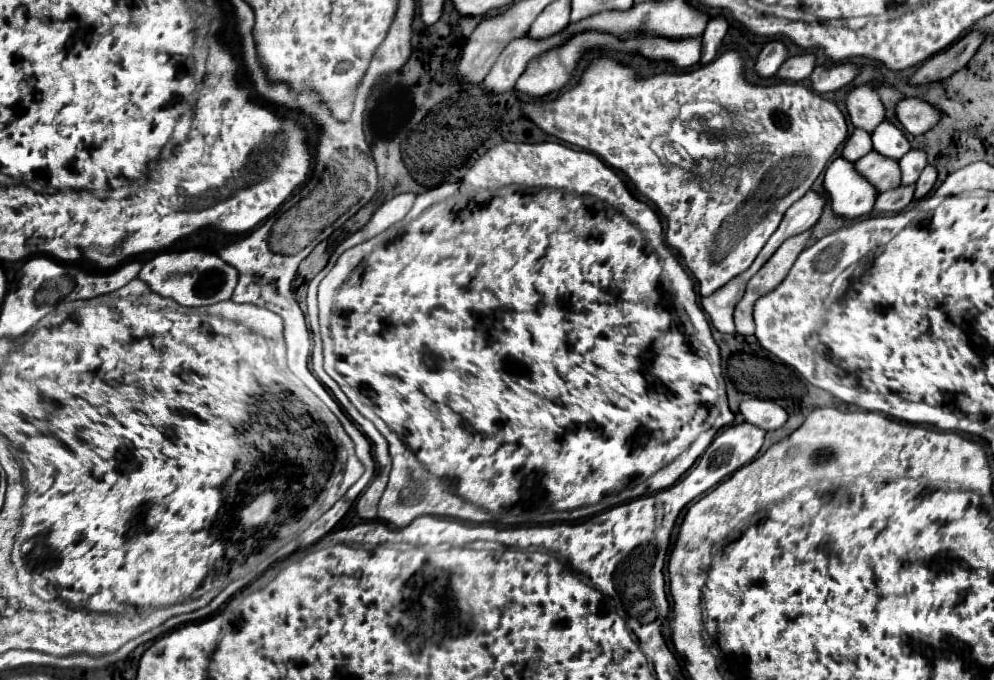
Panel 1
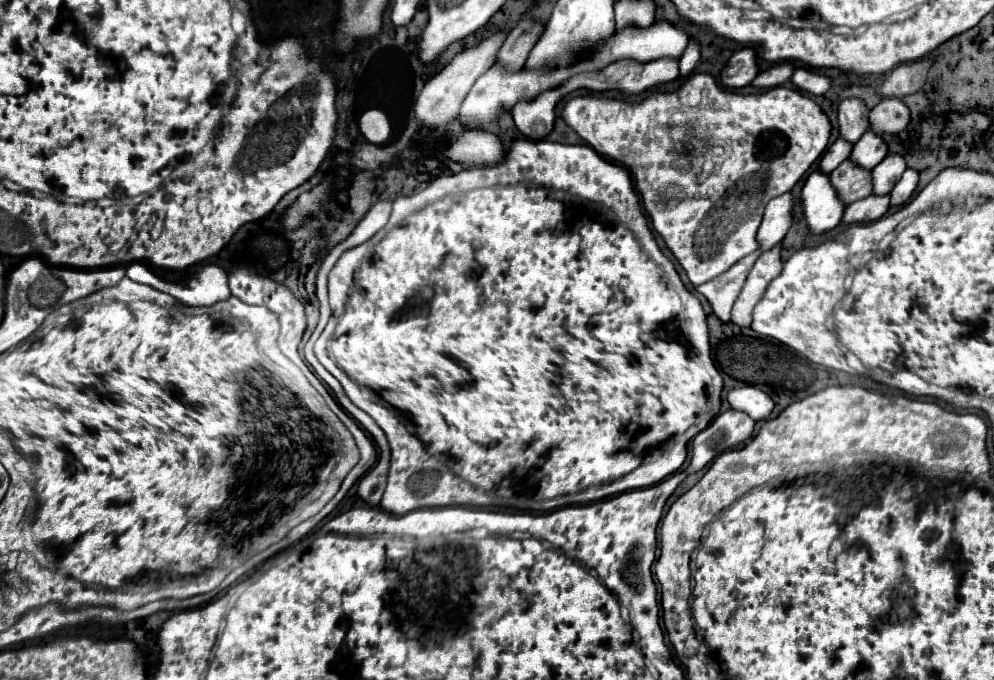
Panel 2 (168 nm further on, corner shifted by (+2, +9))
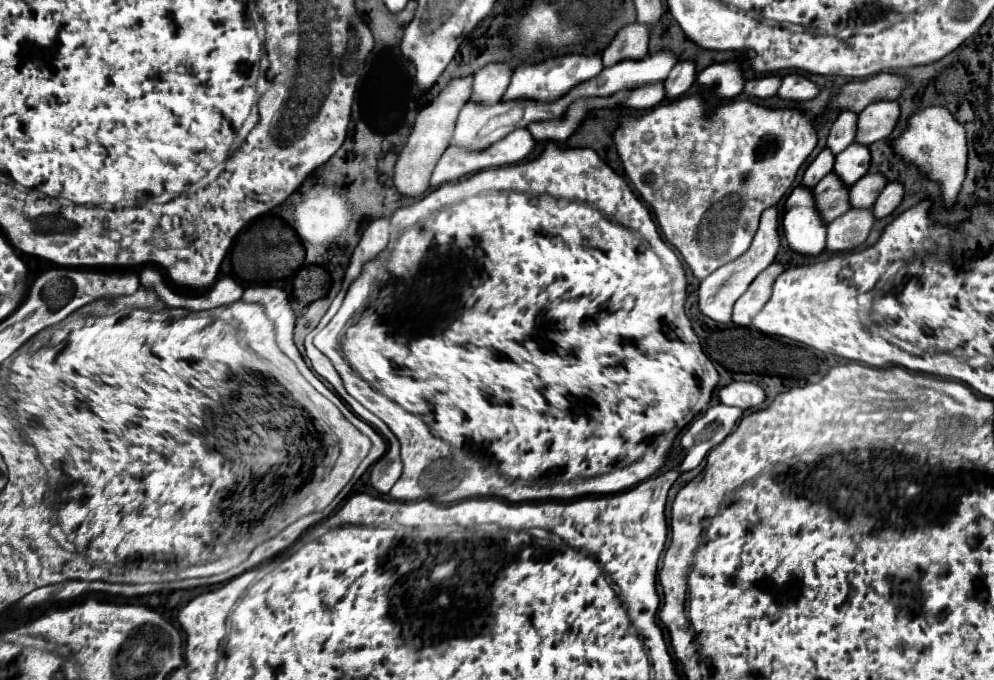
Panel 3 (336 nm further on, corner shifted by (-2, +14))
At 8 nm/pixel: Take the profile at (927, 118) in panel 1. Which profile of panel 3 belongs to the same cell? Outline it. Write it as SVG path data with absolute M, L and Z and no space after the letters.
M877 101L865 107L857 119L857 133L855 143L871 145L879 139L885 139L899 119L899 105L897 101Z

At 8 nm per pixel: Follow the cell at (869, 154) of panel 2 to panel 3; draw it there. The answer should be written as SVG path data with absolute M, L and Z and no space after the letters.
M849 145L843 153L835 157L833 173L837 173L837 177L845 187L851 187L867 173L869 161L871 161L871 155L865 145Z

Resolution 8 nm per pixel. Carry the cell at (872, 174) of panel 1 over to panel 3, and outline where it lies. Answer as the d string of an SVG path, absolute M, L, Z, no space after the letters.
M835 173L825 175L815 187L813 187L813 197L815 205L819 209L821 221L829 225L837 217L849 211L849 199L847 199L847 187L839 185L839 177Z

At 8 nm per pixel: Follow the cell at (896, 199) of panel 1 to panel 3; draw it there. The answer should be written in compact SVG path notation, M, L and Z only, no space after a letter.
M849 209L845 215L837 217L833 225L827 227L827 253L845 253L859 247L871 227L873 227L873 211L871 209Z

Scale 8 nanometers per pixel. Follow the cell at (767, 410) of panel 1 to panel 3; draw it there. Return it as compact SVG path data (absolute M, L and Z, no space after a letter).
M733 381L719 389L719 401L739 409L753 409L765 401L765 391L751 381Z

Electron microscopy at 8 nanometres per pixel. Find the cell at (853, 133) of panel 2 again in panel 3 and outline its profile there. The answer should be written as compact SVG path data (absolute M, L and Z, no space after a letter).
M841 113L837 121L831 125L829 137L827 137L827 147L831 149L833 155L841 153L845 147L853 143L853 133L857 129L857 115L855 113Z

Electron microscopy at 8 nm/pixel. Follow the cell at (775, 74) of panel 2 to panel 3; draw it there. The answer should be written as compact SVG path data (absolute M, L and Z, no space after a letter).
M765 75L765 77L749 79L743 87L743 93L749 95L749 97L757 97L757 99L769 99L777 93L779 85L781 85L781 77Z

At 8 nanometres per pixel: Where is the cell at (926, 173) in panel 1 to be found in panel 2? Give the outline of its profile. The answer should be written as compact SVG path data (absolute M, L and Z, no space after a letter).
M907 168L905 174L901 176L901 180L897 182L897 186L891 192L891 206L899 208L901 204L905 204L913 196L917 184L919 184L919 172L913 170L913 168Z

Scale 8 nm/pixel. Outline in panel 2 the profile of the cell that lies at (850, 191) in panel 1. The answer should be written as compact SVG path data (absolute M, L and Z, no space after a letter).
M815 170L805 182L801 194L801 208L807 218L809 230L813 234L821 234L841 222L847 206L845 202L841 202L837 190L833 188L829 174Z

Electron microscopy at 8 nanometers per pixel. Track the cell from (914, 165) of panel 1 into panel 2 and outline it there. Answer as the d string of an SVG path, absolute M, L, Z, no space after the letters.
M889 154L881 164L873 168L873 194L889 194L905 170L905 156Z

